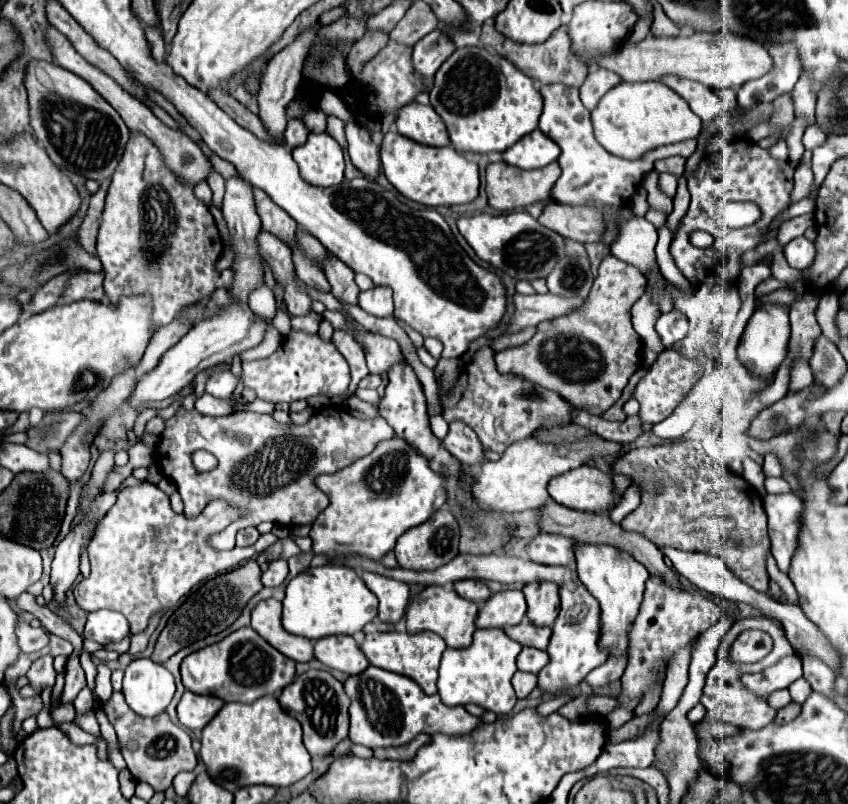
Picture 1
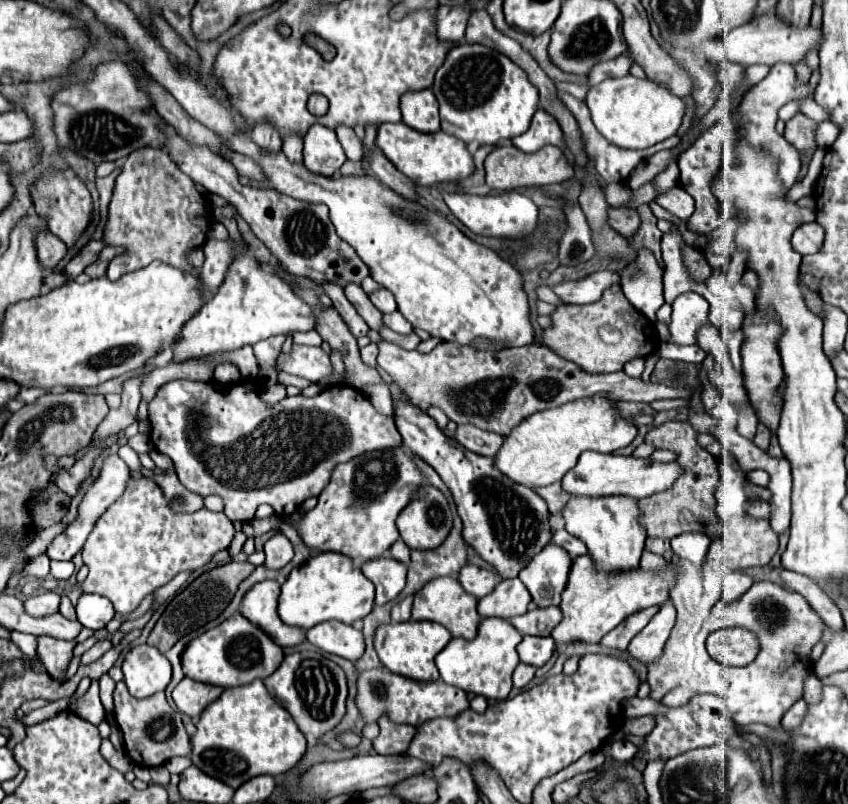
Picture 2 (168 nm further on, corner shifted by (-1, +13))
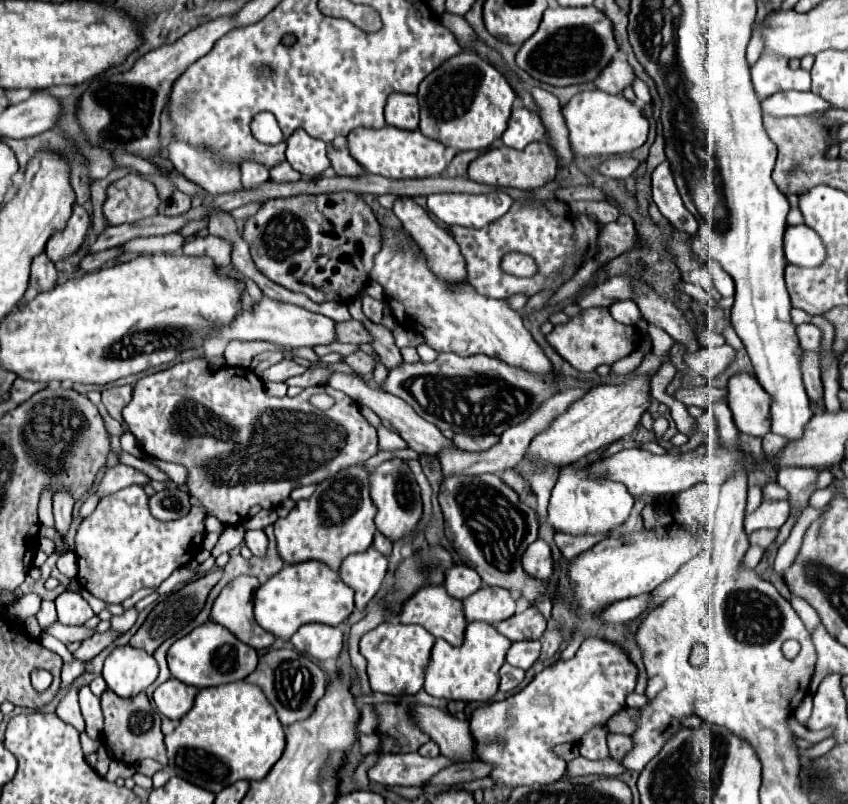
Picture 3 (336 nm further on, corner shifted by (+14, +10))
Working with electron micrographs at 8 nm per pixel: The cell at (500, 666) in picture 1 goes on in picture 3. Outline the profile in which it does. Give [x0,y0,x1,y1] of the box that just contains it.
[424,622,512,702]

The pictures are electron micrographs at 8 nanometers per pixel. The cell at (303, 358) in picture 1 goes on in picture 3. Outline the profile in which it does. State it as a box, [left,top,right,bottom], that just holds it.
[262,358,304,382]

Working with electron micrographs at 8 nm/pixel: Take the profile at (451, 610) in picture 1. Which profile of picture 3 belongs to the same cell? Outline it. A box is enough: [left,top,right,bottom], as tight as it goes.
[398,586,466,646]

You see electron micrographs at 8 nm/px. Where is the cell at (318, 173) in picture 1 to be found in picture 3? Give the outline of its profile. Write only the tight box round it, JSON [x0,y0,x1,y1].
[286,130,330,178]

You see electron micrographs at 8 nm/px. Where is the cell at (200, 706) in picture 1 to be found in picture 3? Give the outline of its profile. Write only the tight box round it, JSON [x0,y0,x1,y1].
[154,678,198,720]

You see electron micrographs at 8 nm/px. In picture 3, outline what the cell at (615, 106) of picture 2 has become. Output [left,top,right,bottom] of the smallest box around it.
[562,90,650,158]

